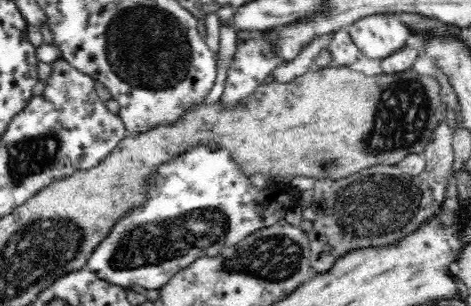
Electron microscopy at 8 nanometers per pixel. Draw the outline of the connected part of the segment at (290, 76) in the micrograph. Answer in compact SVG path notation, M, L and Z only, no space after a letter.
M329 32L329 34L315 36L291 62L280 64L271 71L270 75L279 84L287 84L287 82L303 76L302 74L309 70L310 61L315 59L321 50L327 50L334 34L335 32Z

